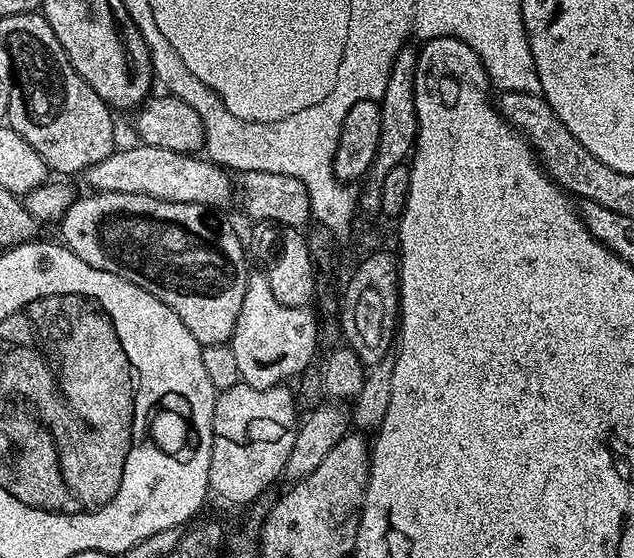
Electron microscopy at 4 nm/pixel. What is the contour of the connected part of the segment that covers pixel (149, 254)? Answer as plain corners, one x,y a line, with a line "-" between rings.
128,192
90,194
94,195
87,199
78,197
60,220
60,239
65,247
76,253
80,261
88,261
92,269
116,273
116,277
125,277
132,281
132,285
140,285
140,289
164,301
164,305
168,305
168,309
172,309
172,313
176,313
176,317
188,325
188,333
192,333
192,337
196,337
203,347
229,344
236,329
236,317
240,317
240,309
244,305
248,274
248,255
237,233
225,227
214,216
217,214
213,210
198,203
177,203

